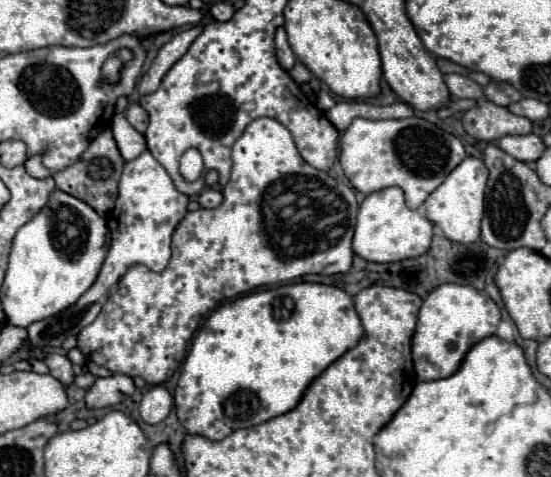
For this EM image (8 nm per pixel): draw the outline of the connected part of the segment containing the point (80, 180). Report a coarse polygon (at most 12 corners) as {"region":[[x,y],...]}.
{"region":[[111,129],[55,173],[61,191],[105,217],[125,161]]}

